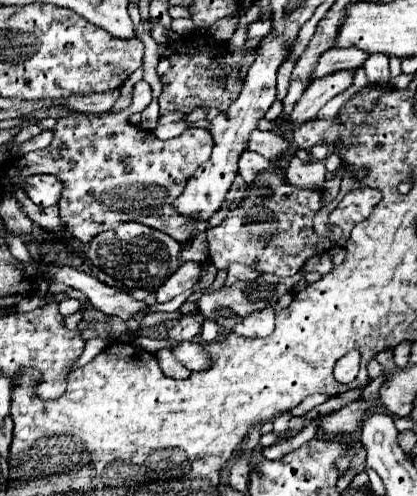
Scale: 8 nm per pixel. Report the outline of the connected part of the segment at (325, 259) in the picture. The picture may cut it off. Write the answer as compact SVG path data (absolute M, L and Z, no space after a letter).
M319 255L319 257L313 257L309 259L305 265L303 265L303 273L307 271L315 271L315 273L329 273L333 269L333 263L331 263L331 257L329 255Z

